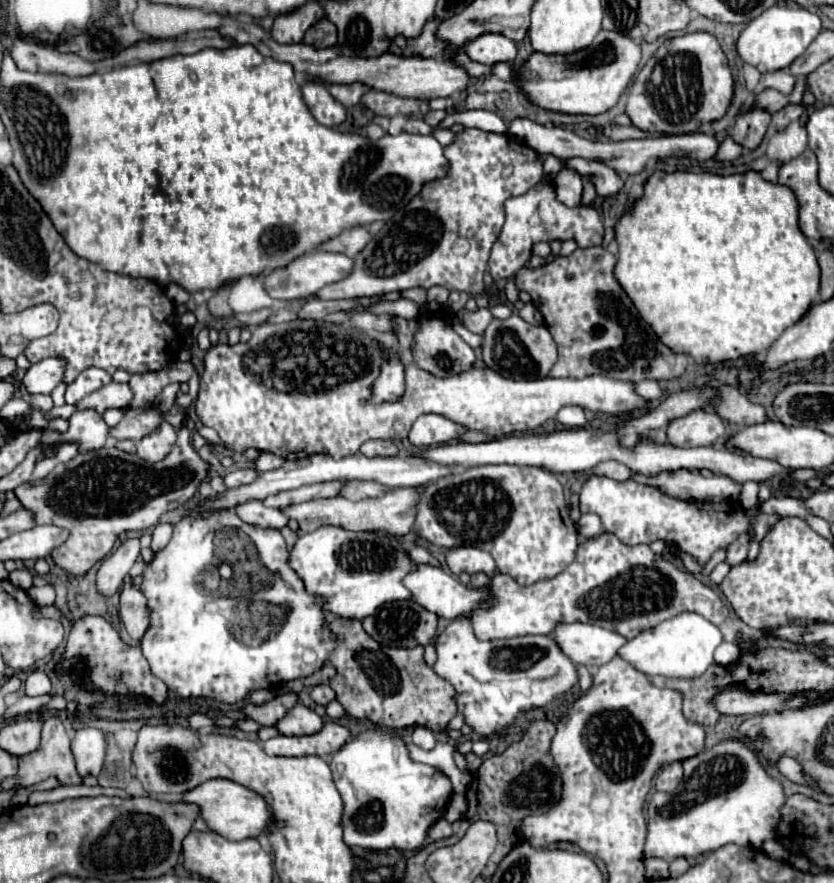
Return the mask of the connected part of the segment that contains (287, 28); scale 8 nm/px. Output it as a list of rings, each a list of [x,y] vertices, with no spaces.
[[[309,1],[303,7],[287,15],[277,15],[271,37],[279,43],[301,43],[303,33],[323,17],[323,9],[317,1]]]

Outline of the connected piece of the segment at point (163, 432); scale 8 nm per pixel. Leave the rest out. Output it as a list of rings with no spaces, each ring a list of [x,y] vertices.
[[[163,421],[157,433],[151,433],[137,443],[137,455],[143,457],[145,461],[161,461],[173,449],[175,441],[177,441],[175,429]]]

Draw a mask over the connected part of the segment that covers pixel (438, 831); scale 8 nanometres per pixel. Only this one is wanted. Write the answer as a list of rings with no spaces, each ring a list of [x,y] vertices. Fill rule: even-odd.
[[[443,817],[439,821],[435,821],[435,825],[431,825],[429,829],[429,837],[433,841],[437,839],[445,839],[445,837],[451,837],[453,835],[453,829],[451,829],[451,823],[447,823]]]

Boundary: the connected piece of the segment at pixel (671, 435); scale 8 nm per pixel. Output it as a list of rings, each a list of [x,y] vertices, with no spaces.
[[[703,409],[689,413],[687,417],[673,419],[667,427],[667,439],[679,447],[711,447],[725,435],[723,419],[717,413]]]

